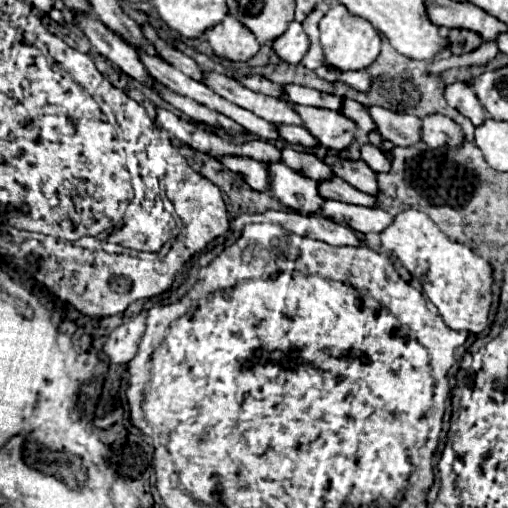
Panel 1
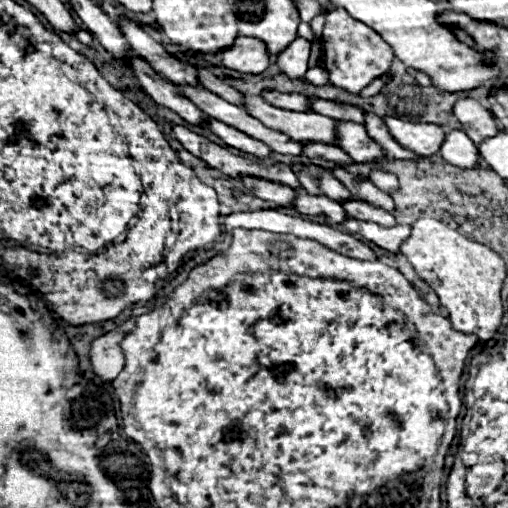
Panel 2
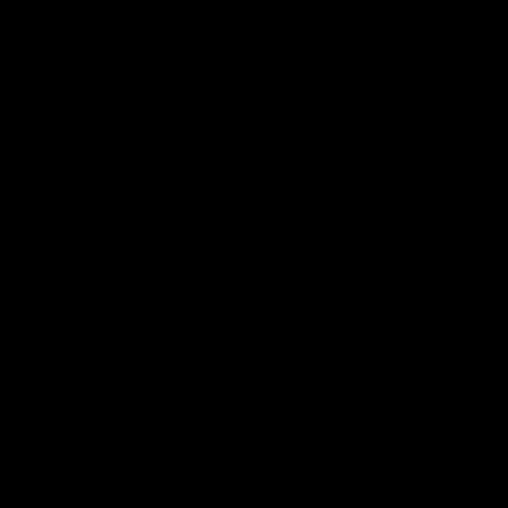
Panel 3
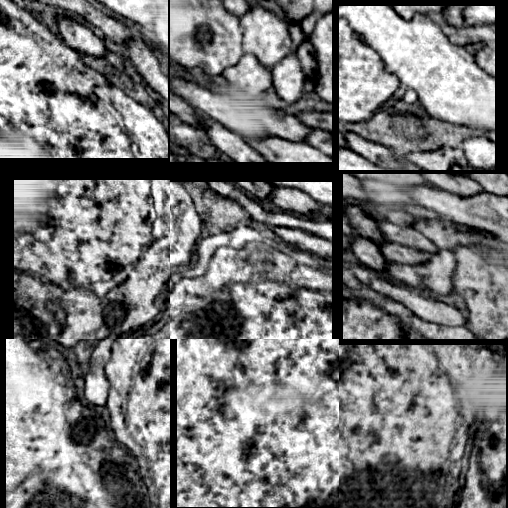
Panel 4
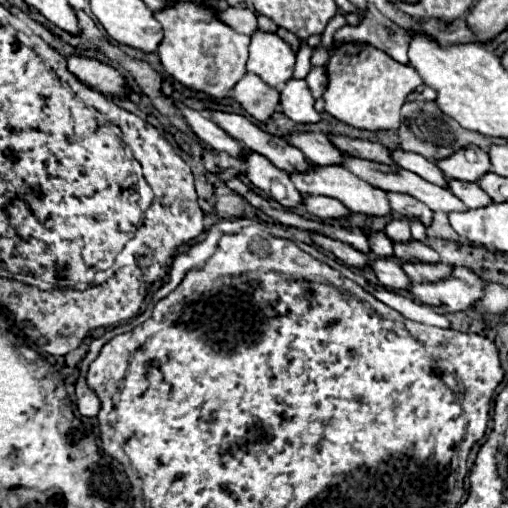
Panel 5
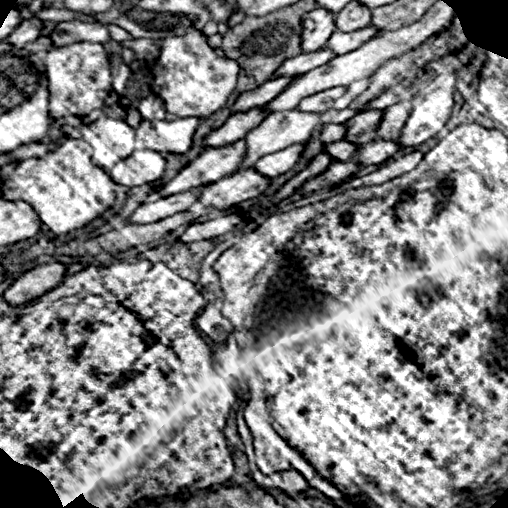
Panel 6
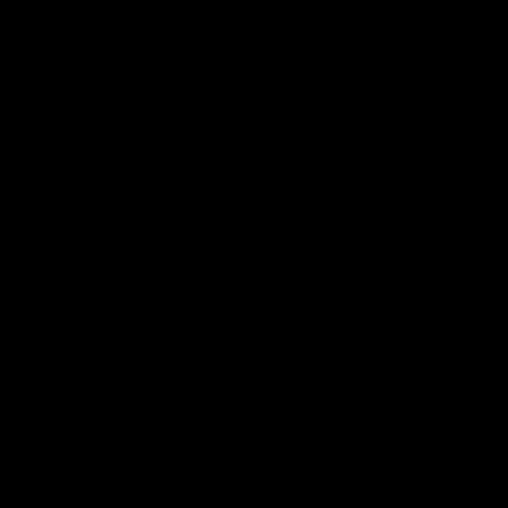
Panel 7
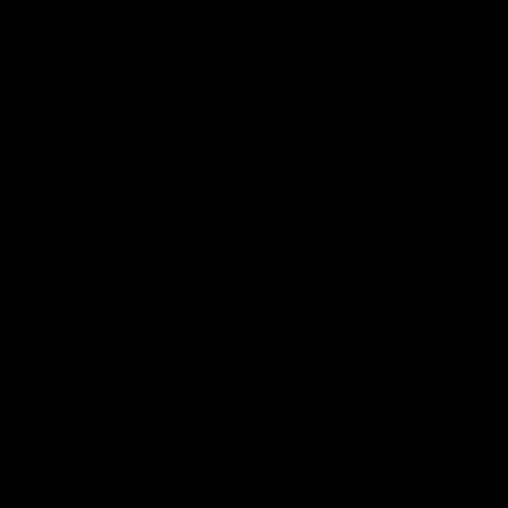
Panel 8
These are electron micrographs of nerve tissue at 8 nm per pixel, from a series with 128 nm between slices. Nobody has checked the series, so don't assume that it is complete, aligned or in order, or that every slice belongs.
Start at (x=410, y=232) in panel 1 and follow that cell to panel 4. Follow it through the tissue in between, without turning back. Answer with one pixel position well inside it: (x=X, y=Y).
(x=498, y=300)

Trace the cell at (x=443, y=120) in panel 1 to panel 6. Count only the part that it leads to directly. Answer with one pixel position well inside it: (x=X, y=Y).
(x=355, y=17)

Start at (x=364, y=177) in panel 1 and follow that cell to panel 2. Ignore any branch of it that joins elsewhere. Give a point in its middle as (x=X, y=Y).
(x=362, y=190)

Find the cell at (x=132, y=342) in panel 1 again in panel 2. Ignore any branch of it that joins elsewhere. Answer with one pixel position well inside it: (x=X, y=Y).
(x=107, y=359)

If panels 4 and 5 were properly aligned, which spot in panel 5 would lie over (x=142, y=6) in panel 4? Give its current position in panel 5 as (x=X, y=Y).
(x=144, y=18)

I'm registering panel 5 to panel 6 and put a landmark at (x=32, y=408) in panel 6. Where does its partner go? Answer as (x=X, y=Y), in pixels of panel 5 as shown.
(x=4, y=168)

